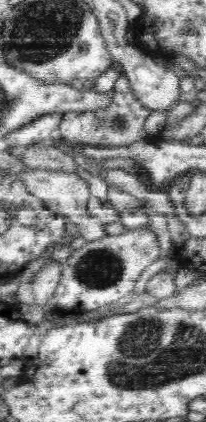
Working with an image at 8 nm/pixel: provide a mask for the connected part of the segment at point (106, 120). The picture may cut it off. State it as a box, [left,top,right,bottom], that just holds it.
[57,75,150,144]

